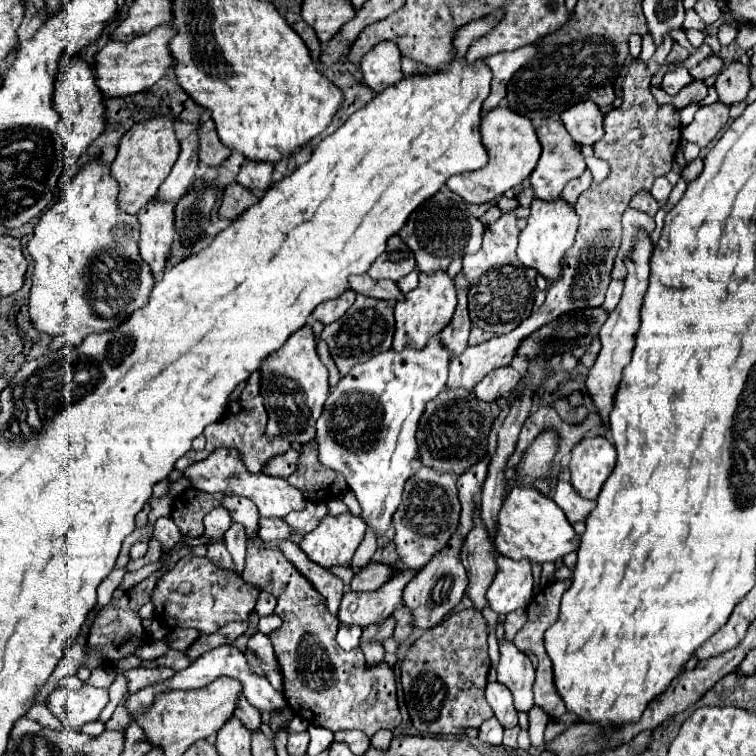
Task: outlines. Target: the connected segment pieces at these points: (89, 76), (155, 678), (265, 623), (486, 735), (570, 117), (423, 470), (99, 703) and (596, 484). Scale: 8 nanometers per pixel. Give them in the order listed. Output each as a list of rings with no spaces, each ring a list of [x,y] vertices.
[[[71,58],[59,74],[55,76],[55,94],[53,94],[55,110],[59,112],[59,136],[65,142],[69,154],[79,158],[85,150],[105,132],[105,98],[95,84],[95,74],[87,62],[81,58]]]
[[[155,666],[155,668],[133,668],[124,672],[128,679],[128,692],[138,692],[139,688],[151,686],[155,682],[163,682],[171,678],[175,672],[167,666]]]
[[[271,614],[271,616],[263,616],[259,620],[259,632],[263,634],[271,634],[275,628],[281,626],[281,618],[277,614]]]
[[[489,718],[487,722],[483,722],[483,724],[481,724],[479,740],[489,742],[489,744],[501,744],[501,738],[503,738],[503,726],[499,724],[499,720]]]
[[[591,100],[579,102],[561,114],[567,132],[579,144],[595,144],[603,136],[603,112]]]
[[[421,466],[417,474],[405,484],[403,502],[399,504],[393,524],[395,524],[395,550],[399,554],[399,564],[411,568],[417,574],[453,536],[459,524],[459,500],[457,500],[457,476],[453,472],[435,472],[433,468]]]
[[[83,686],[79,692],[57,688],[49,696],[51,712],[71,730],[81,728],[85,722],[97,720],[107,702],[109,702],[109,690],[91,686]]]
[[[583,438],[571,452],[571,484],[573,488],[589,500],[599,496],[603,482],[609,478],[617,462],[613,444],[603,438]]]

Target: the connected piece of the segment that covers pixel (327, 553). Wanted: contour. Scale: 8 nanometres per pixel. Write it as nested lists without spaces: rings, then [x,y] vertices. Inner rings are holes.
[[[325,516],[321,524],[303,536],[301,550],[309,560],[323,568],[351,566],[351,558],[365,536],[365,524],[359,516]]]

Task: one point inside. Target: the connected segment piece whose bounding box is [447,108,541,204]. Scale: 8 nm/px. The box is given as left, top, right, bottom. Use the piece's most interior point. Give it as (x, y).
(513, 147)

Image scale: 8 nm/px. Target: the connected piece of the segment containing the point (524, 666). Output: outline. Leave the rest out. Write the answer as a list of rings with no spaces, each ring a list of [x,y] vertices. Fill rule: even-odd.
[[[499,640],[499,652],[501,660],[497,666],[497,680],[505,684],[513,692],[513,702],[517,710],[531,710],[533,696],[531,696],[531,684],[535,680],[535,668],[527,654],[523,654],[519,648],[515,648],[509,640]]]

